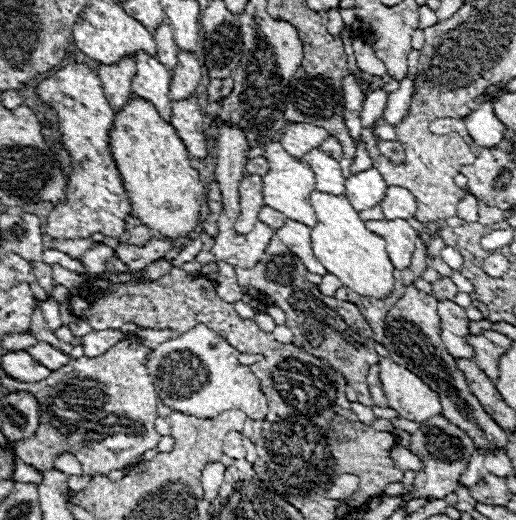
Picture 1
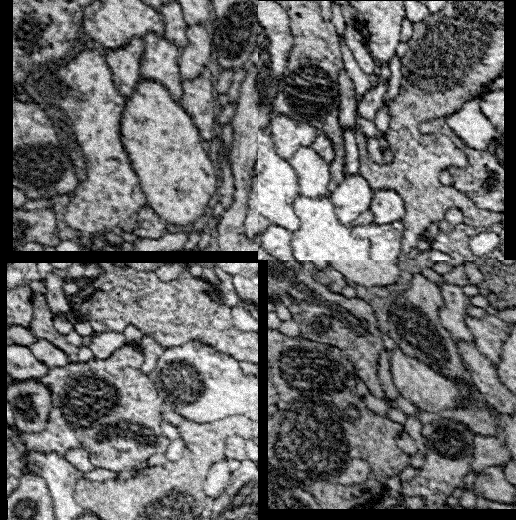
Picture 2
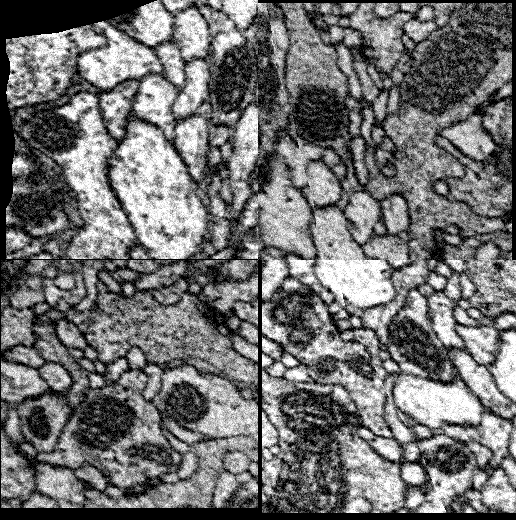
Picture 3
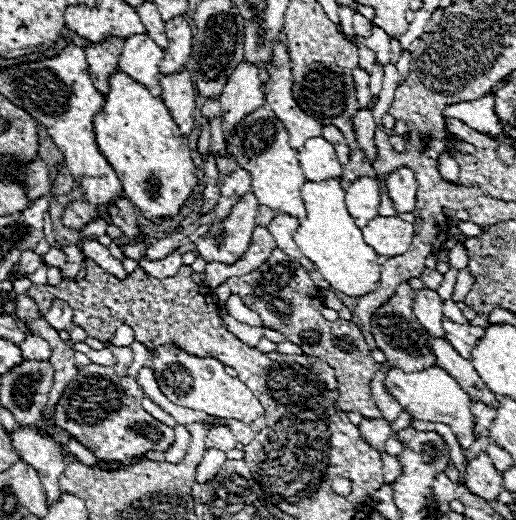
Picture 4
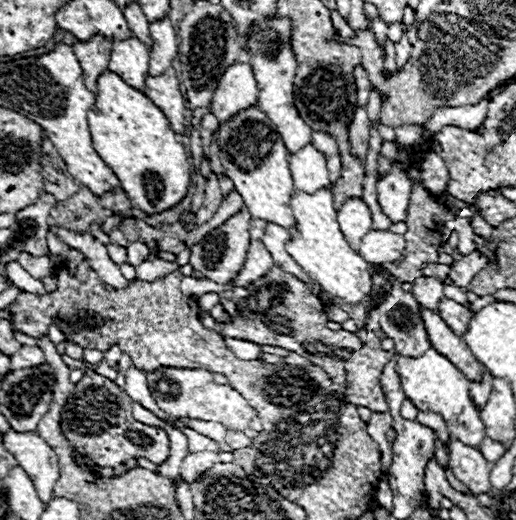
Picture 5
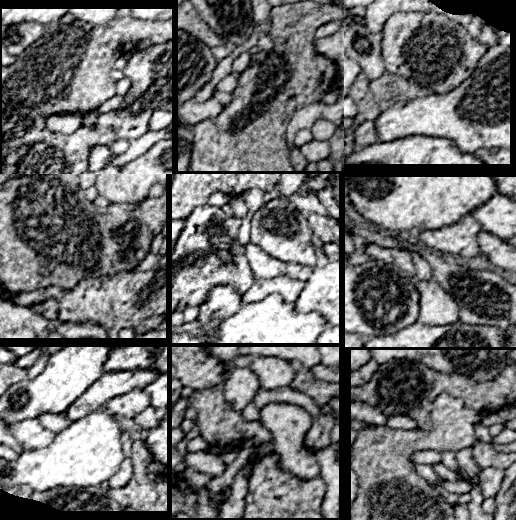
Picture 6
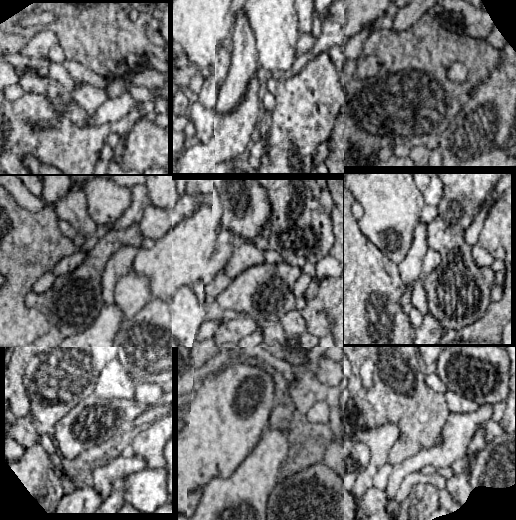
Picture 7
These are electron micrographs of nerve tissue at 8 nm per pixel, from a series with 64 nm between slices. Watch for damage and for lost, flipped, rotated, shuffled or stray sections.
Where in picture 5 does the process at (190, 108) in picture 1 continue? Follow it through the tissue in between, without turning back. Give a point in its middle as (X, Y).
(164, 92)

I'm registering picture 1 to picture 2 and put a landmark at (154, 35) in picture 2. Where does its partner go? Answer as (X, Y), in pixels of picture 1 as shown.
(141, 47)

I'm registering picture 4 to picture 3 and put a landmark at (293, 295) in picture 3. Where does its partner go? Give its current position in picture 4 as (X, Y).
(277, 266)

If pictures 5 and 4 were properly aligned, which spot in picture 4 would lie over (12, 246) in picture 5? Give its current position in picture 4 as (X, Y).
(11, 243)

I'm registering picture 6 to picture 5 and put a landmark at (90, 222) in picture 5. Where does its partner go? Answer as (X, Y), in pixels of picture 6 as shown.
(345, 104)

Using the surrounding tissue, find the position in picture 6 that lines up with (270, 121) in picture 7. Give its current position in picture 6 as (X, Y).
(145, 321)

